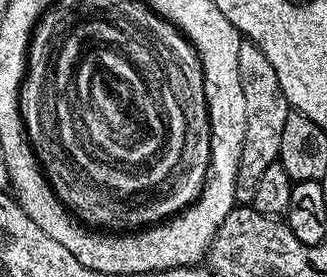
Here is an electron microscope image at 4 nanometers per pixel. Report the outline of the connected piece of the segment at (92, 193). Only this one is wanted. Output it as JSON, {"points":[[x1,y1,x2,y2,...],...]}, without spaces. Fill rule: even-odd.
{"points":[[44,20,37,24,32,40,28,47,28,63,24,70,24,82,20,84,20,114,24,120,24,131,32,150,36,152,36,160,44,171,50,187,56,197,70,212,79,217,81,222,88,227,103,227,108,231,139,231,151,227,173,215,196,200,201,189,204,188,206,166,208,163,208,148,210,135,208,134,208,108,206,105,192,105,192,133,182,133,184,150,180,153,180,166,176,169,176,190,173,193,148,193,145,192,141,201,124,199,116,201,117,194,105,191,97,185,92,178,73,163,72,158,62,147,60,128,58,128,58,111,56,102,58,94,52,86,52,72,54,66,48,62,50,42,52,41,52,25,47,25],[108,192,108,193,104,193],[116,196,116,197,115,197]]}

